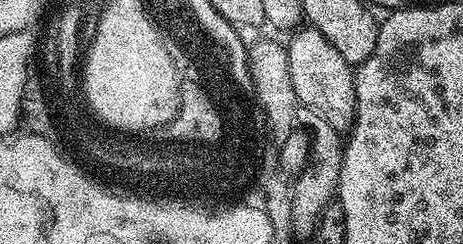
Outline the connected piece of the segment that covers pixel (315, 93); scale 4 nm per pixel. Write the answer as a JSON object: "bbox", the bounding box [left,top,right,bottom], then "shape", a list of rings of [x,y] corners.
{"bbox":[286,26,358,133],"shape":[[[302,26],[291,36],[294,37],[288,43],[286,57],[294,100],[302,103],[307,108],[307,113],[324,118],[324,122],[328,122],[328,126],[332,126],[337,132],[349,133],[354,126],[354,115],[358,112],[354,89],[355,69],[341,57],[340,51],[330,44],[320,30]]]}

